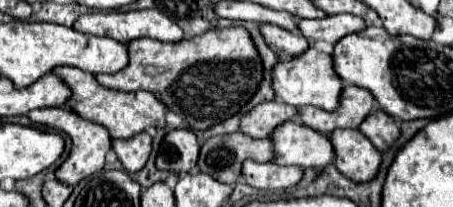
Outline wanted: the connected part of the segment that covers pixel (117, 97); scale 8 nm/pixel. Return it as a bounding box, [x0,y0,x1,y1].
[54,66,168,140]

